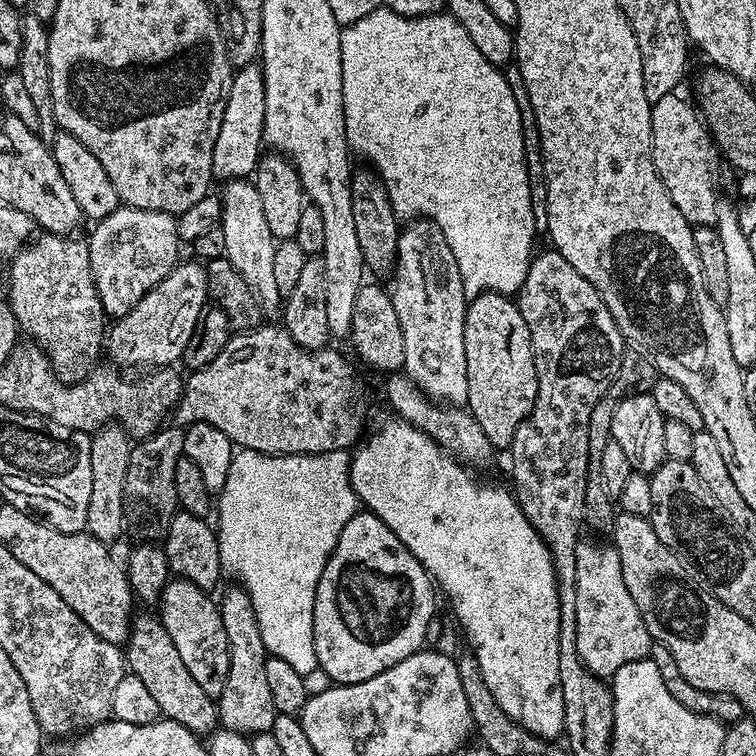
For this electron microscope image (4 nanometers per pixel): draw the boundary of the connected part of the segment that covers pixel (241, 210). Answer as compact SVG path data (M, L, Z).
M251 179L229 180L223 185L224 197L219 197L222 214L218 224L226 238L224 256L242 274L246 286L250 286L260 302L260 308L266 314L279 313L282 308L282 294L274 282L274 250L277 246L270 234L270 225L266 222L266 213L262 211L262 202L258 199L258 190Z

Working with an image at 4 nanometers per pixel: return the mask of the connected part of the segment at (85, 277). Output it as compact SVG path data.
M40 234L37 240L29 239L10 260L12 269L8 272L8 293L6 293L6 299L14 310L14 318L21 333L29 341L39 344L40 349L47 354L57 378L66 384L75 384L92 371L99 361L96 359L99 358L100 352L102 356L102 345L106 340L106 317L102 302L98 298L98 290L94 286L88 245L83 239L75 240L76 238L72 234L66 236Z

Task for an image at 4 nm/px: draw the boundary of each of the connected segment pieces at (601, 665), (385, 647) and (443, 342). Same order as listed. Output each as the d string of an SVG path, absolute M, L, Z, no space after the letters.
M581 538L576 544L576 589L578 590L578 614L576 633L578 652L586 667L601 678L610 678L621 671L626 662L645 659L653 646L652 636L622 582L622 562L618 550L610 542L600 538Z
M357 510L342 526L342 534L322 570L314 598L314 650L319 671L329 676L333 685L357 684L382 674L390 666L410 658L410 654L425 647L426 630L432 626L436 600L432 597L434 584L414 554L378 518L367 510Z
M417 218L401 231L392 278L390 295L394 302L394 310L398 310L398 322L402 326L404 375L409 376L437 404L467 405L466 346L462 342L466 307L464 279L458 270L458 262L454 262L454 254L450 254L446 237L442 230L438 230L433 220Z

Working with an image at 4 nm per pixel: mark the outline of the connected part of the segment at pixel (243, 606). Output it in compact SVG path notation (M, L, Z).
M235 587L226 589L220 600L218 596L222 626L226 630L230 650L230 674L226 674L226 686L222 686L222 694L218 697L218 720L223 727L251 738L259 732L271 732L278 713L266 679L269 654L262 642L262 630L258 630L254 602L250 602L250 594L244 587Z

